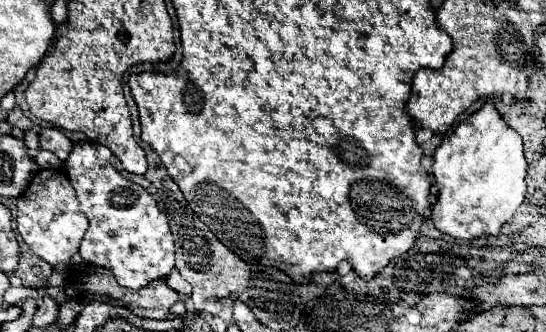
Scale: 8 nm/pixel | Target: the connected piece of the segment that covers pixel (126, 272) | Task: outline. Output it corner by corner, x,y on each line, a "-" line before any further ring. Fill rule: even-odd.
72,141
72,151
68,159
64,161
64,167
76,191
80,209
88,217
88,223
90,223
80,243
82,259
86,263
110,269
116,275
118,283
128,289
140,289
148,285
152,279
166,279
174,267
174,239
168,227
168,219
156,207
156,201
152,199
152,195
144,187
124,179
110,163
98,159
96,147
90,141

